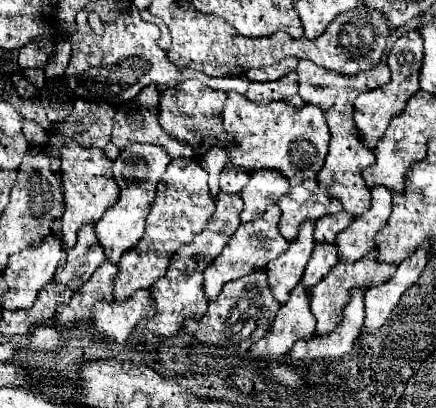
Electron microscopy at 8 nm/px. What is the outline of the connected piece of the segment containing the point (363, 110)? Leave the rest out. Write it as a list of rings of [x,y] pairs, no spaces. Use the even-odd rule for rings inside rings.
[[[408,63],[408,67],[400,67],[396,65],[398,69],[394,69],[392,73],[392,79],[380,87],[380,89],[374,89],[374,91],[364,91],[356,97],[354,101],[354,123],[356,127],[360,129],[362,133],[362,139],[364,139],[364,145],[368,147],[376,147],[376,141],[384,135],[390,119],[396,115],[396,113],[402,113],[404,111],[404,105],[408,101],[408,97],[412,97],[420,87],[418,87],[418,73],[416,69],[412,67],[412,63]]]

